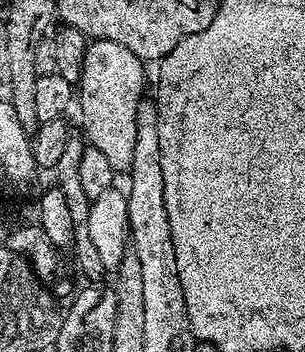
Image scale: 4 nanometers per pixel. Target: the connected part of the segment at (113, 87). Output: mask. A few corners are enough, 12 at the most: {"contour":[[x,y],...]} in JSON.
{"contour":[[101,39],[77,86],[82,136],[130,170],[145,62]]}

